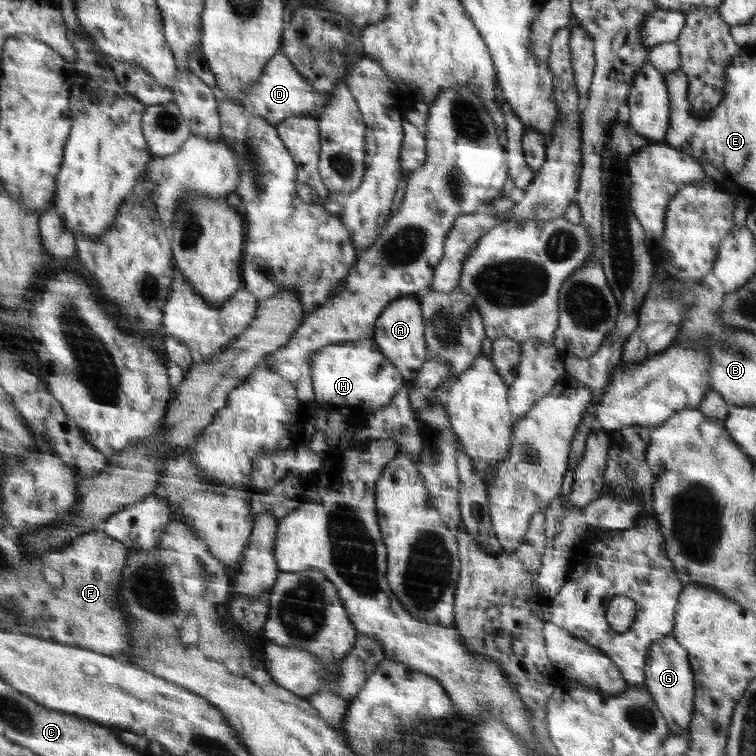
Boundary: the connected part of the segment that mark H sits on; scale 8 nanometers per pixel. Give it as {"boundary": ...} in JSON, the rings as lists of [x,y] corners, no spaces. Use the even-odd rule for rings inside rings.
{"boundary":[[[373,337],[346,343],[328,344],[315,353],[311,360],[316,407],[340,414],[359,414],[364,420],[370,414],[389,406],[398,390],[406,386],[402,373],[378,348]]]}

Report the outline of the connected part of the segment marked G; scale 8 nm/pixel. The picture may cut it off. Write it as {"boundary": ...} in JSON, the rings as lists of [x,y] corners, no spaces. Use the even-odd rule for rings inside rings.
{"boundary":[[[671,634],[658,639],[652,647],[645,667],[645,686],[654,697],[657,708],[664,714],[671,733],[684,735],[692,726],[696,714],[696,678],[688,650]]]}

